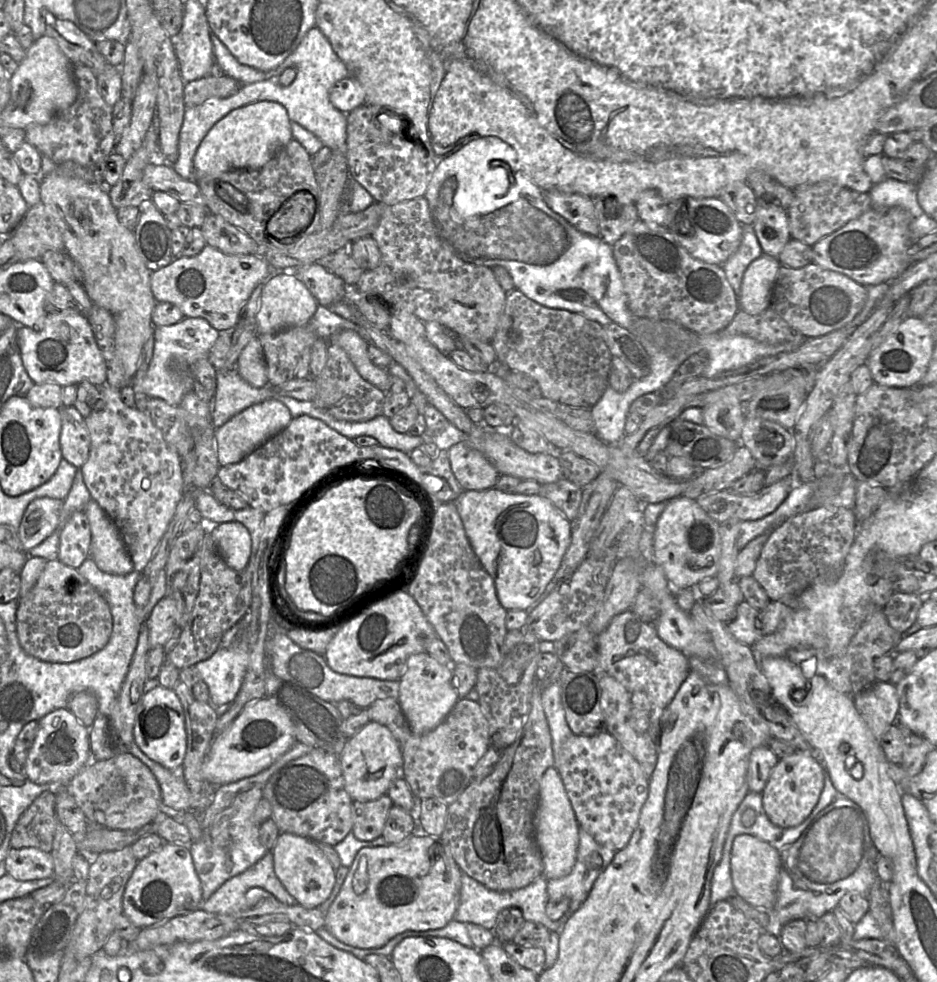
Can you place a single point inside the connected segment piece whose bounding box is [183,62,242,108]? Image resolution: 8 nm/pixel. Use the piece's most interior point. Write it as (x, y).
(216, 85)

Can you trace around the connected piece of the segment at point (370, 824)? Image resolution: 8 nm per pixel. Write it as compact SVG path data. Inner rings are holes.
M385 794L380 798L352 804L352 833L360 841L372 841L381 837L390 808L391 798Z

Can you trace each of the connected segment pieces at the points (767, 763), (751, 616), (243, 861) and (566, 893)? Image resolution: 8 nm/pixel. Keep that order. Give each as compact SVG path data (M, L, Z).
M767 745L751 752L747 773L749 791L762 793L778 761L779 758Z
M744 600L738 604L735 618L726 626L739 642L752 646L764 636L759 613L758 609Z
M296 741L290 749L262 772L222 785L214 790L211 805L204 813L198 813L202 837L194 841L189 848L201 882L203 901L209 899L226 881L249 869L266 854L267 849L260 841L259 826L254 818L256 807L263 798L263 789L272 775L288 762L308 754L312 749Z
M579 826L579 846L575 865L568 875L548 880L549 900L569 899L568 914L575 913L617 851L613 847L599 844Z

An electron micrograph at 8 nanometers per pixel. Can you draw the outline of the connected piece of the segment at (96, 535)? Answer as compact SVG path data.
M91 499L84 511L87 516L91 529L90 557L94 560L97 567L109 574L126 575L134 570L133 563L123 542L122 536L116 525L109 518L100 505Z

